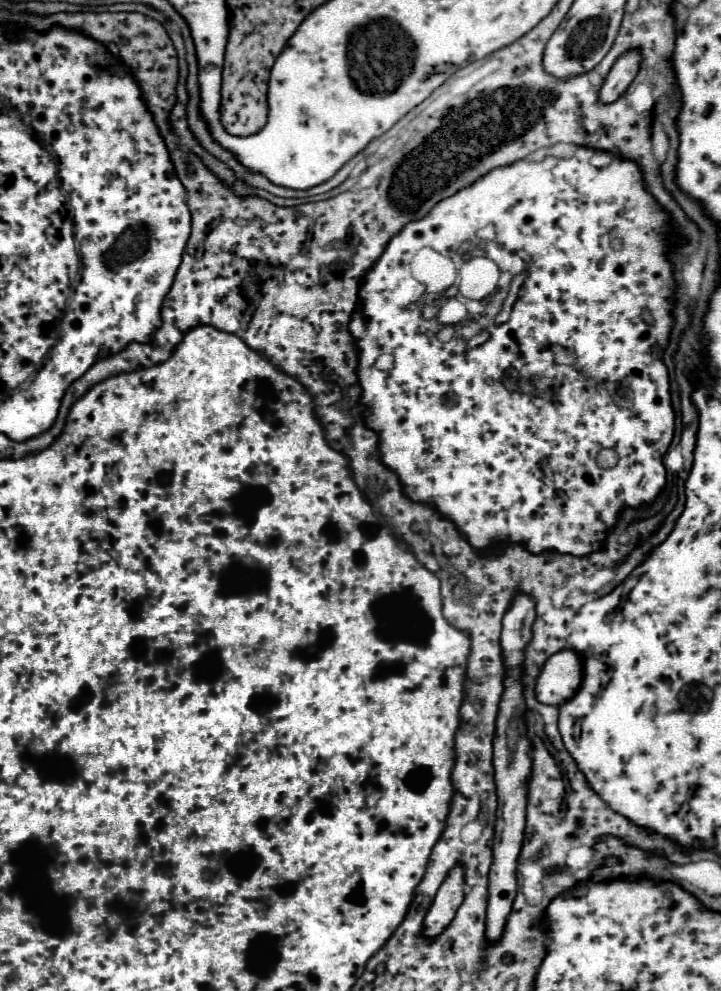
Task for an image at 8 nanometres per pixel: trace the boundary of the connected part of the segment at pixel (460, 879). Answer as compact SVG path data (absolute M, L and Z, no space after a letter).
M454 866L446 880L442 882L436 898L434 898L434 904L430 906L428 914L426 914L426 934L428 936L438 936L454 918L458 906L462 904L464 900L464 888L466 888L466 882L464 882L464 866Z

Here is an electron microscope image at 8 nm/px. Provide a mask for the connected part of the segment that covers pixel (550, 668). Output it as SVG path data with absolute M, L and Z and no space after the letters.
M562 650L544 664L538 682L536 682L536 698L538 700L554 700L556 706L570 700L582 684L584 664L582 656L574 650Z

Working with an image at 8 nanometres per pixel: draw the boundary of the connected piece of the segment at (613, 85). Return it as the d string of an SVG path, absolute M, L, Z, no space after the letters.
M626 50L612 66L610 74L606 76L602 90L600 90L600 100L602 102L614 102L616 98L626 92L630 82L636 78L642 62L642 52L640 50Z

